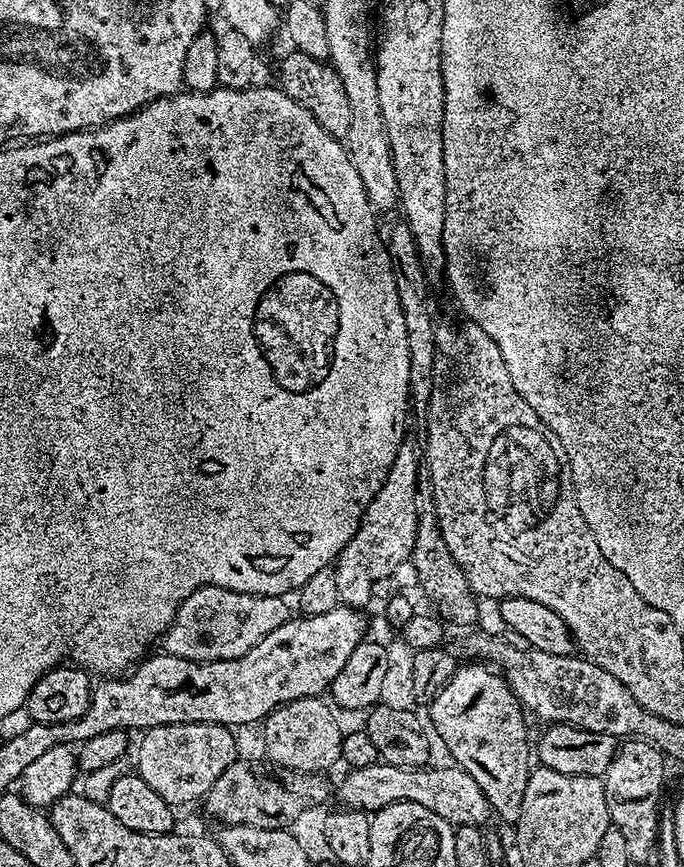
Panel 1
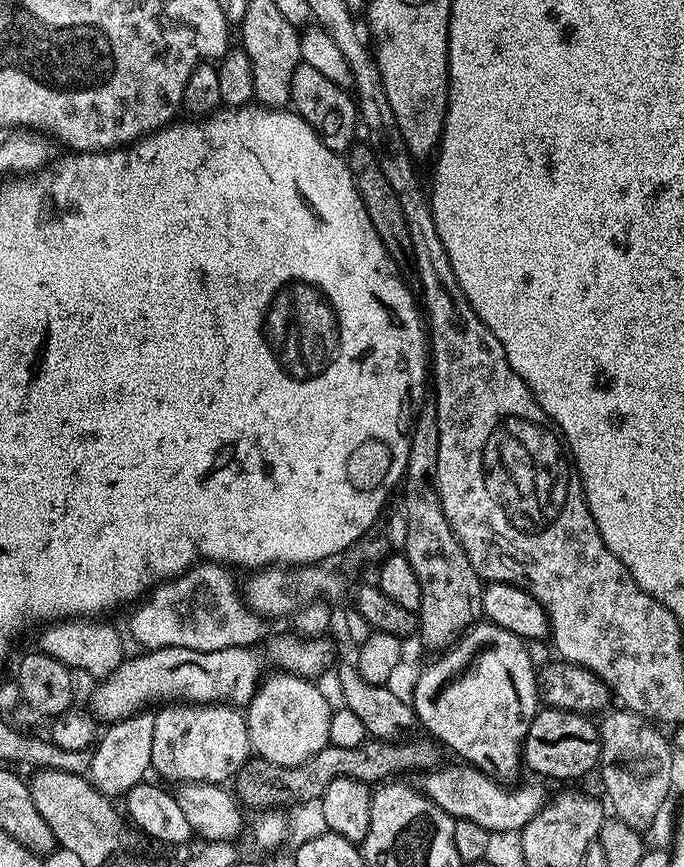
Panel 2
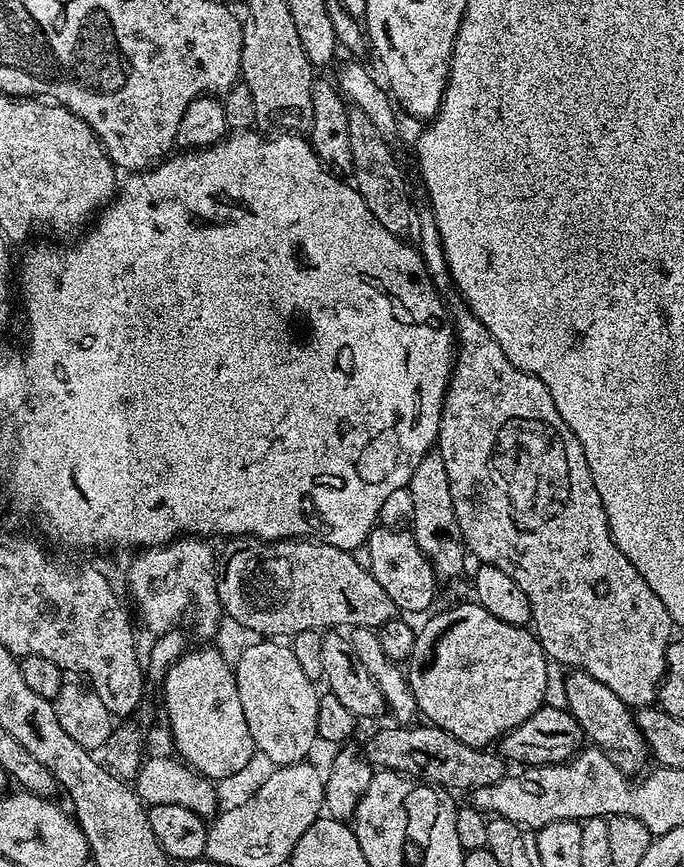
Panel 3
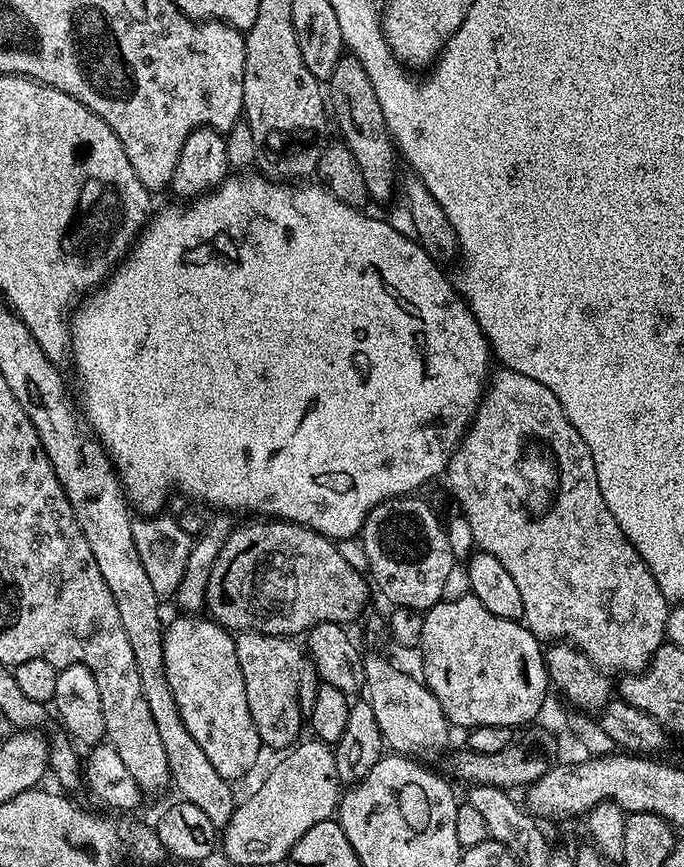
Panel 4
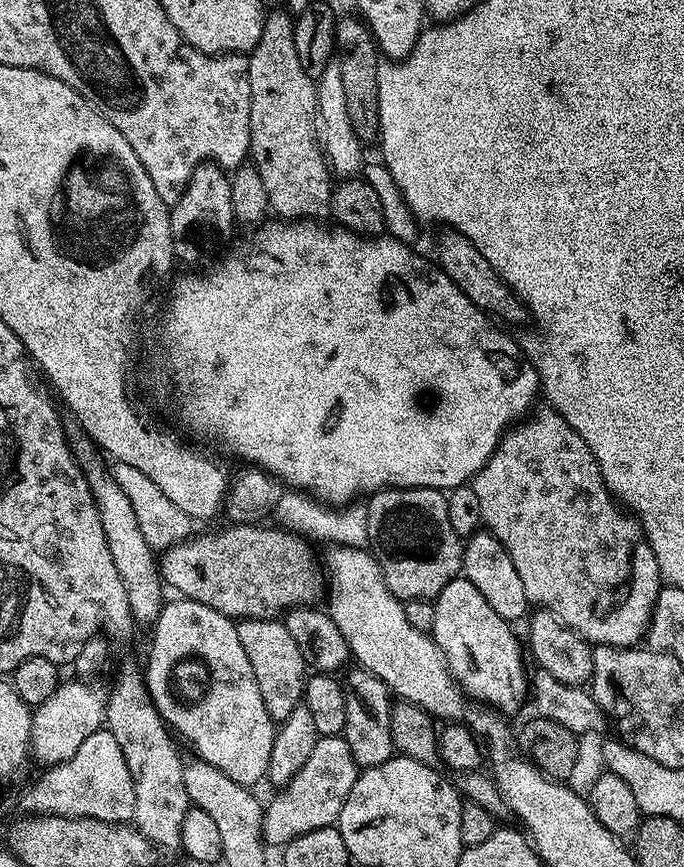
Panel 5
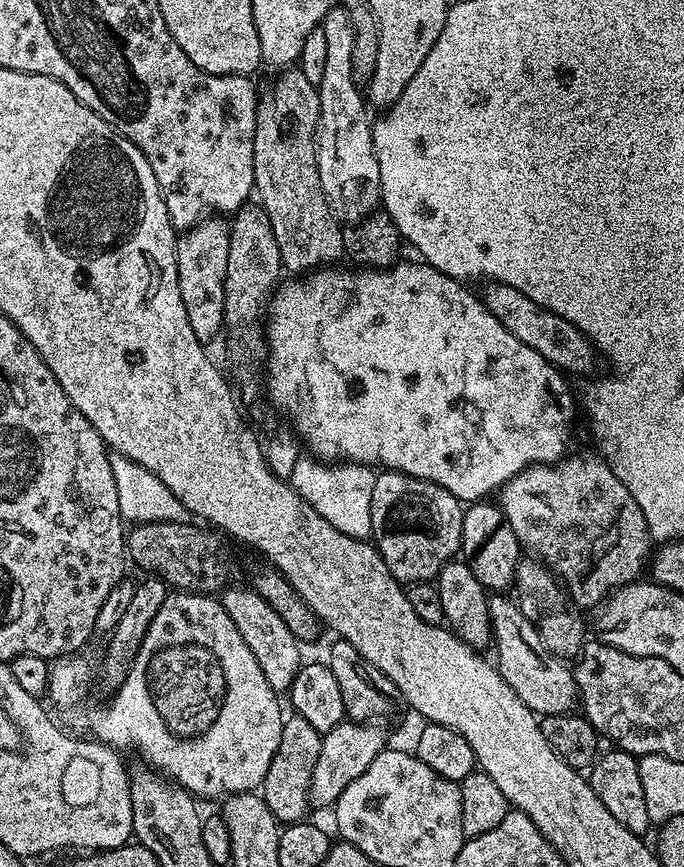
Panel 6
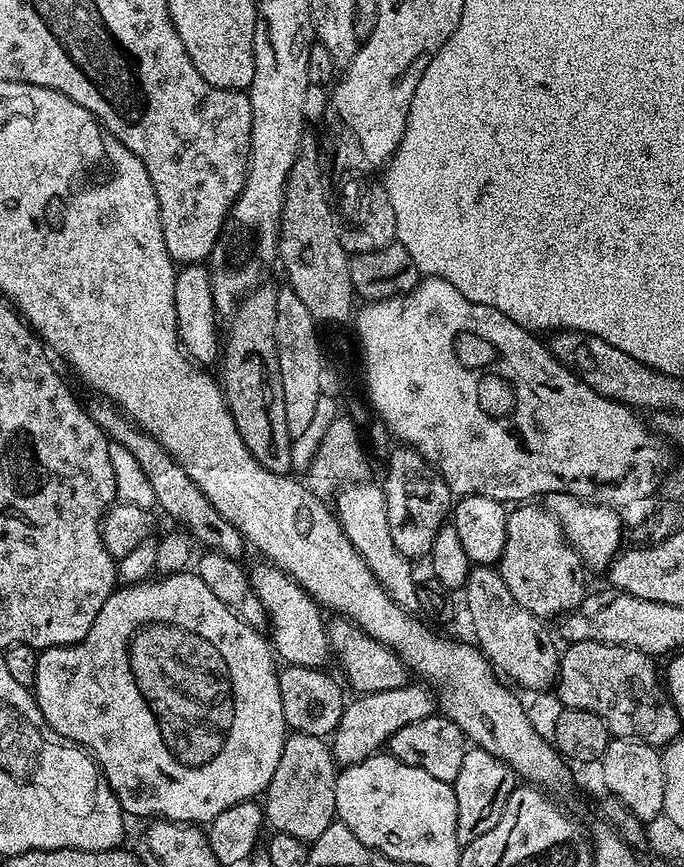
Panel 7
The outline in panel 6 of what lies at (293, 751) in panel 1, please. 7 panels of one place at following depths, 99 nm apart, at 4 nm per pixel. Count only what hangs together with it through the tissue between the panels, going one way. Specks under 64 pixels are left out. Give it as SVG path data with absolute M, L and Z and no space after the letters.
M250 586L225 587L219 593L218 599L226 614L230 614L230 622L234 622L234 630L242 634L242 642L250 646L250 654L258 658L258 666L262 666L262 674L266 674L266 682L270 682L270 686L276 693L287 693L302 666L302 659L300 660L301 645L296 636L290 634L286 622L282 622L274 606L270 606L270 602L266 602L266 598L262 598Z

